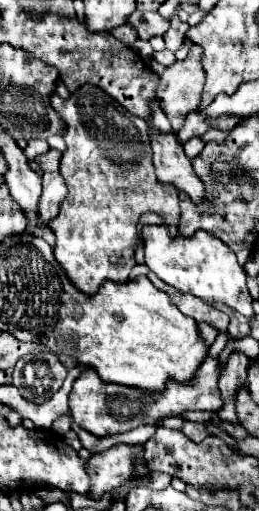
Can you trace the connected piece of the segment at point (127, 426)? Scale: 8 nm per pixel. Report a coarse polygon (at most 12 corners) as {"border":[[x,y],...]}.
{"border":[[218,359],[164,391],[104,383],[84,367],[76,425],[106,437],[188,411],[218,411]]}

